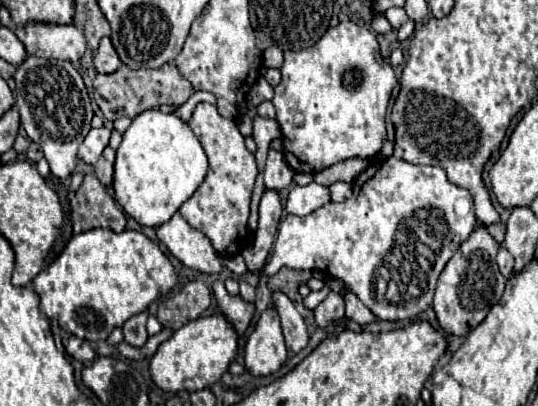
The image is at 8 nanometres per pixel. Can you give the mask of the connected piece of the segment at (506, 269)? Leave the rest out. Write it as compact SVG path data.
M500 248L496 260L498 260L498 268L500 268L500 272L508 278L508 276L512 274L512 268L514 268L514 258L512 258L512 254L510 254L506 248Z

